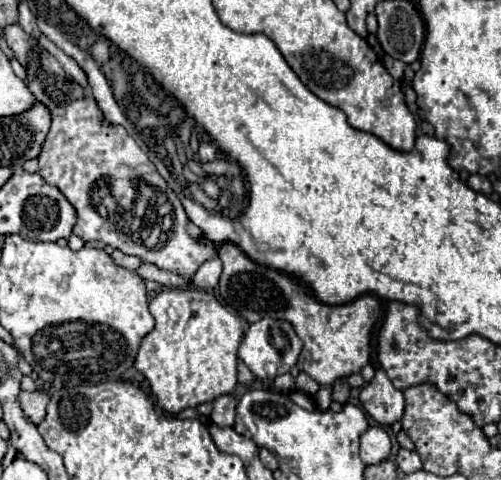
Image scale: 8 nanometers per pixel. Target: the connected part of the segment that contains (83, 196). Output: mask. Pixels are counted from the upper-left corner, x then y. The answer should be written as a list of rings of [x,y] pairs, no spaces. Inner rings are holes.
[[[84,97],[64,107],[56,107],[50,115],[52,125],[38,155],[40,175],[46,183],[58,187],[64,197],[76,207],[78,219],[74,225],[74,233],[78,237],[82,237],[84,241],[102,241],[128,255],[142,257],[144,263],[152,263],[186,279],[192,279],[196,269],[206,259],[216,257],[212,241],[194,241],[186,233],[188,217],[176,193],[168,187],[162,175],[154,171],[152,161],[126,133],[126,129],[122,125],[110,125],[104,121],[102,111],[98,109],[98,103],[92,97]],[[134,177],[146,177],[146,185],[156,187],[158,191],[156,197],[148,199],[148,205],[142,215],[136,213],[138,191],[132,183]],[[98,181],[106,181],[112,197],[106,195],[106,199],[92,201],[92,189]],[[110,199],[114,201],[112,207]]]

